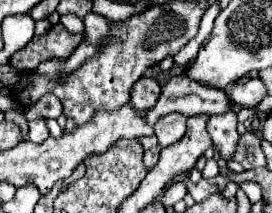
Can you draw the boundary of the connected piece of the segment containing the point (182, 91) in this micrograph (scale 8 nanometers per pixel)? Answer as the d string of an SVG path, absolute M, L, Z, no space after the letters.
M181 73L165 83L157 105L145 113L145 119L153 125L161 115L173 111L191 117L199 113L221 115L231 109L233 105L227 91L217 91L217 87L205 87L203 83L193 83L185 73Z

